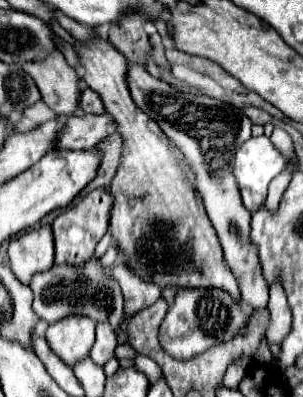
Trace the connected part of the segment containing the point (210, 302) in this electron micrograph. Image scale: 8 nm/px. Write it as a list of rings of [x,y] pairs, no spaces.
[[[181,288],[175,296],[175,304],[169,308],[165,320],[159,328],[159,342],[165,352],[173,358],[187,360],[205,352],[207,348],[229,340],[245,326],[245,312],[241,304],[233,302],[233,298],[221,288]]]

